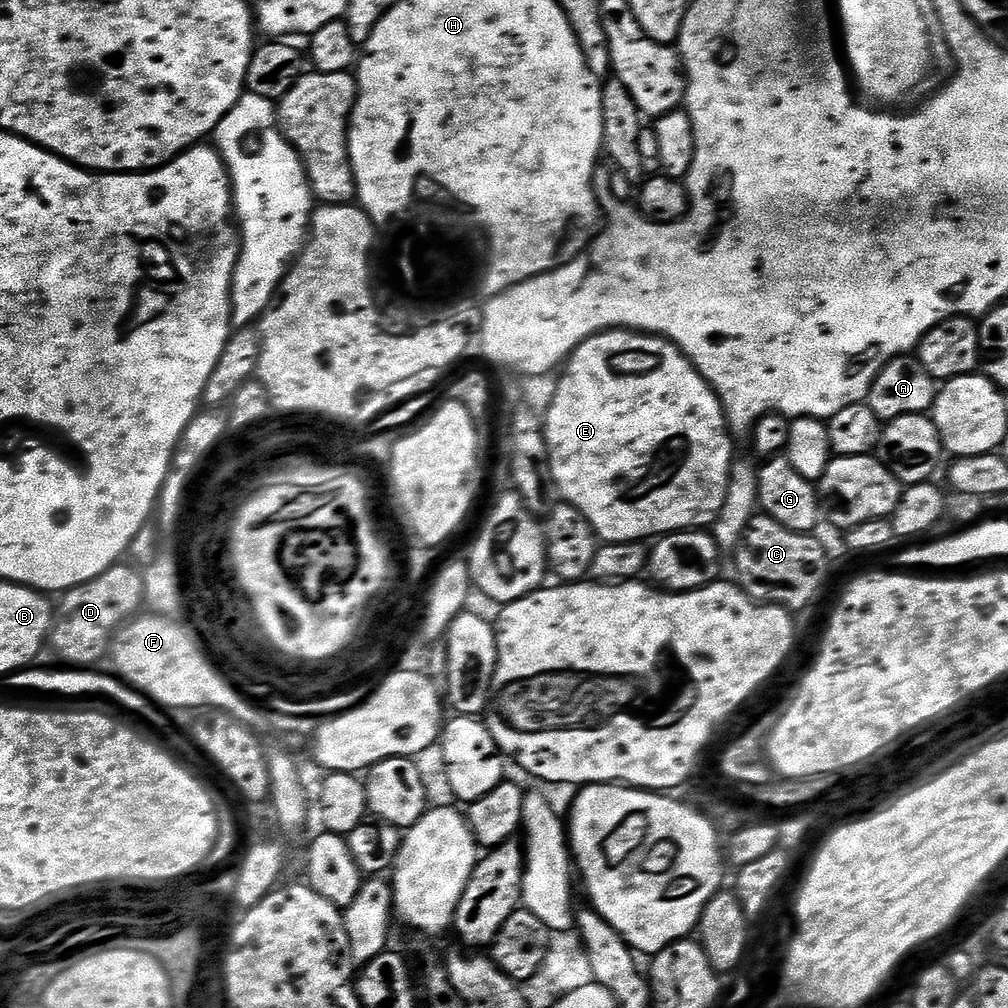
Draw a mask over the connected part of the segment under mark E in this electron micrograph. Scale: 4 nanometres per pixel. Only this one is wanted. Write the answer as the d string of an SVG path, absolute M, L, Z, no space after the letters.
M599 332L597 336L590 337L572 351L572 355L563 365L562 372L565 372L565 376L559 377L553 404L543 417L544 436L551 456L552 484L564 495L561 497L567 503L573 504L588 519L597 537L610 544L635 540L648 542L653 538L666 536L669 532L684 532L688 528L704 530L715 525L726 502L728 483L731 480L734 463L731 440L733 437L730 435L728 422L724 419L724 407L720 405L715 390L701 378L698 369L680 351L678 345L662 336L650 336L643 332Z

